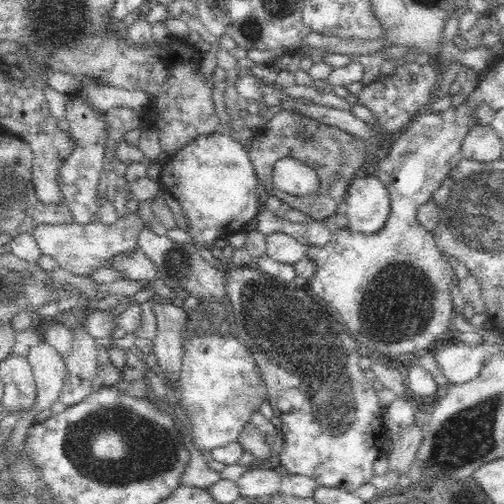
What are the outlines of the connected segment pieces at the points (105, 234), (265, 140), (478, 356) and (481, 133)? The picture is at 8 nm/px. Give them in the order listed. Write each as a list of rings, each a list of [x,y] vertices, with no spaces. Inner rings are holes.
[[[127,211],[127,216],[118,218],[114,224],[102,224],[98,220],[87,225],[76,222],[58,226],[40,224],[31,233],[39,246],[40,254],[53,258],[61,270],[78,277],[90,277],[94,270],[104,266],[108,258],[112,258],[114,254],[127,252],[134,248],[140,232],[146,228],[149,227],[138,213]]]
[[[281,108],[271,120],[268,120],[263,128],[263,134],[257,141],[254,140],[249,148],[249,157],[254,165],[255,173],[264,187],[269,189],[273,186],[272,173],[277,160],[288,157],[302,161],[316,171],[320,194],[308,196],[308,204],[284,204],[285,210],[303,212],[308,219],[327,219],[330,216],[338,215],[342,211],[348,184],[354,178],[354,171],[358,171],[365,163],[368,153],[364,142],[340,128],[321,124],[314,118],[284,108]],[[342,172],[344,172],[344,195],[330,196],[328,186],[338,182],[338,174],[342,174]]]
[[[452,340],[452,346],[444,346],[434,353],[443,377],[450,385],[462,385],[474,380],[482,370],[488,355],[498,351],[498,345],[482,343],[466,345],[459,340]]]
[[[489,118],[482,124],[474,126],[462,144],[461,153],[464,159],[489,163],[502,159],[503,143],[497,132],[493,130]]]

